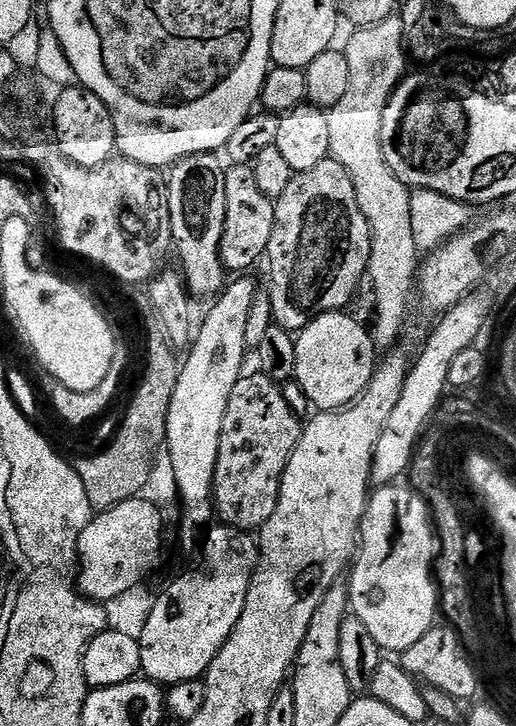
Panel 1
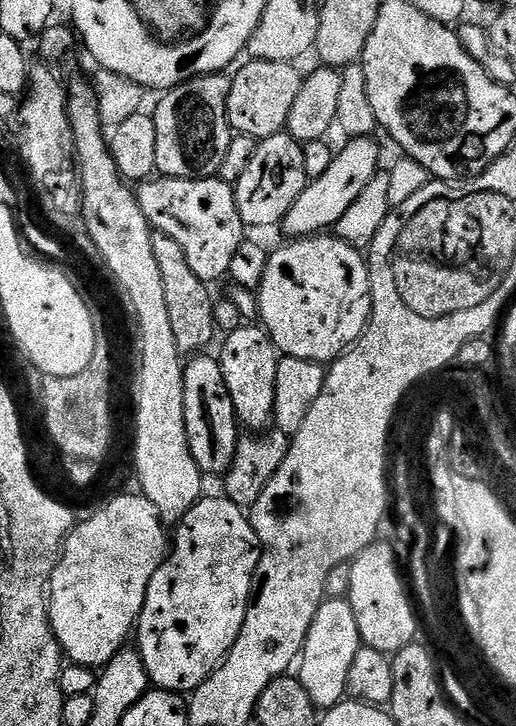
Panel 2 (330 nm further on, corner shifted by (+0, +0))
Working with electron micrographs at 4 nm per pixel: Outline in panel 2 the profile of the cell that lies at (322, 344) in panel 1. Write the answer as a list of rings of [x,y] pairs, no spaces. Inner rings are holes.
[[[317,234],[293,239],[288,242],[285,248],[280,248],[277,252],[273,251],[269,255],[266,274],[262,274],[262,282],[258,289],[258,299],[260,302],[259,319],[262,321],[264,331],[276,343],[277,352],[294,358],[306,358],[310,362],[318,362],[325,366],[331,365],[332,361],[339,360],[355,344],[359,336],[363,334],[364,327],[368,325],[368,319],[372,313],[372,291],[368,281],[367,259],[362,255],[361,249],[352,247],[352,245],[346,243],[345,240],[341,240],[335,234]]]

